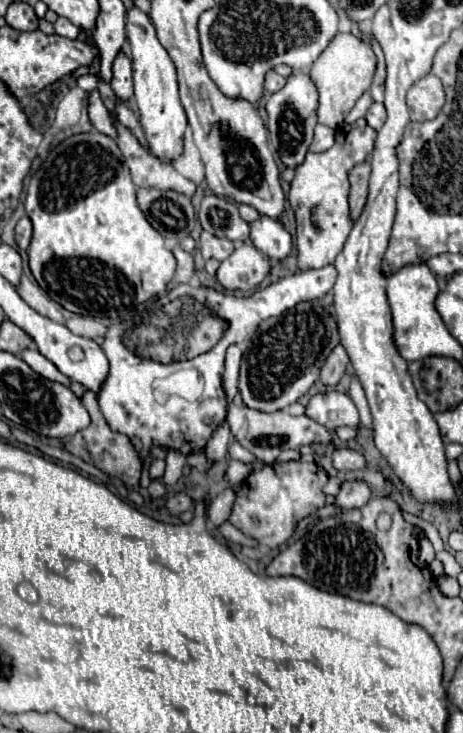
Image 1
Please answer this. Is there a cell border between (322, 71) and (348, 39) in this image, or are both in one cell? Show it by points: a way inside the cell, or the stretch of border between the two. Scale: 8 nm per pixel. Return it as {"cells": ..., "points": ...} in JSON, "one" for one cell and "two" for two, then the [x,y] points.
{"cells":"one","points":[[338,55]]}

